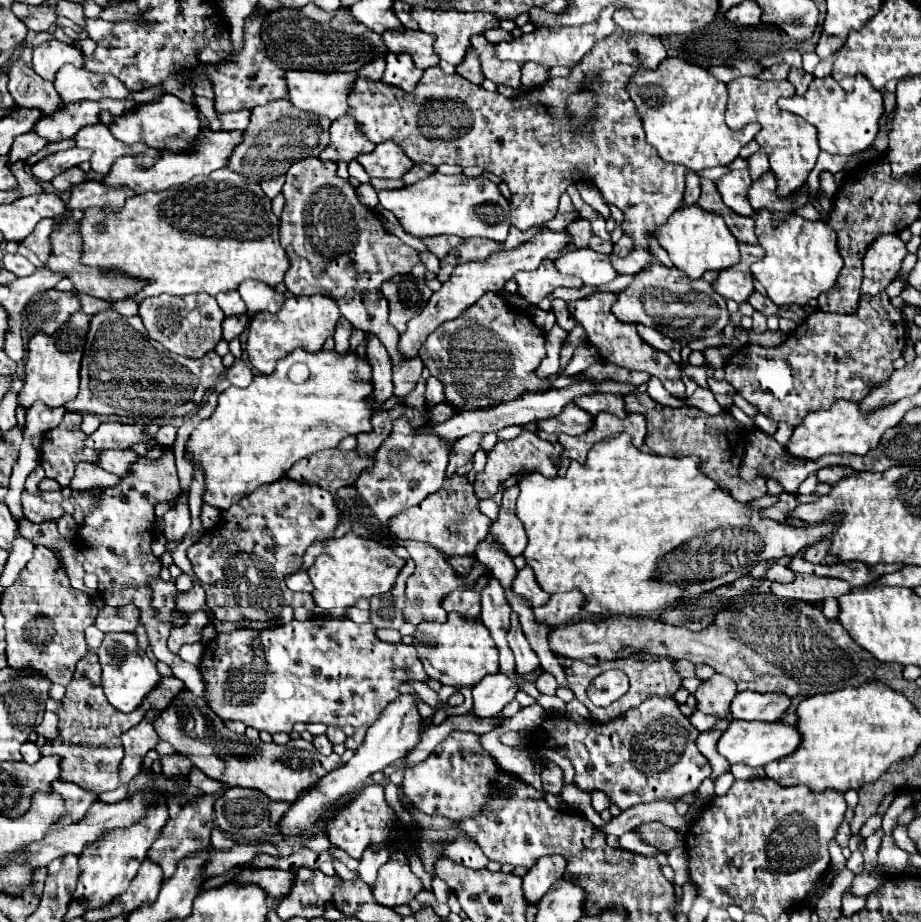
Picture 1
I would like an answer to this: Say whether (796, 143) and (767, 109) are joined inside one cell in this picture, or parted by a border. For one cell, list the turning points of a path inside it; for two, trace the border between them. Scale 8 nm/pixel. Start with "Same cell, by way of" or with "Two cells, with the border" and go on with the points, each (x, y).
Same cell, by way of (795, 139)

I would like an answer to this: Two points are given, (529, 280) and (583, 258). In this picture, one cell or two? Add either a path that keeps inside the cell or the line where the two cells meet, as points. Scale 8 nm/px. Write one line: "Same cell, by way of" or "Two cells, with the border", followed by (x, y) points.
Two cells, with the border (554, 262), (555, 267), (557, 267), (557, 269), (561, 273), (579, 277), (579, 279), (583, 280), (584, 284)

